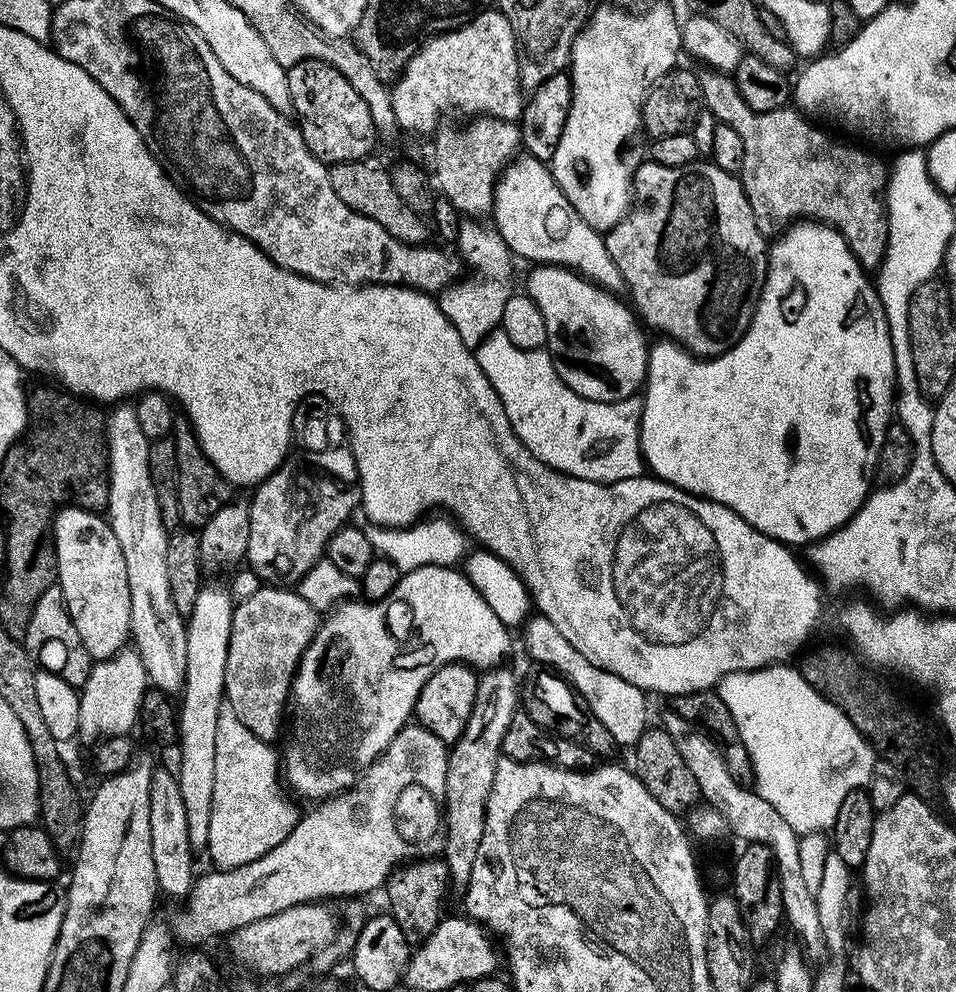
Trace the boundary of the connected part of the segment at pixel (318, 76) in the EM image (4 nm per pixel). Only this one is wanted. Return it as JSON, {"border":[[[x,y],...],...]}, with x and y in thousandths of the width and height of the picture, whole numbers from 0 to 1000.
{"border":[[[314,60],[300,74],[309,124],[332,159],[346,167],[390,156],[395,134],[387,119],[387,107],[349,67],[336,60]]]}

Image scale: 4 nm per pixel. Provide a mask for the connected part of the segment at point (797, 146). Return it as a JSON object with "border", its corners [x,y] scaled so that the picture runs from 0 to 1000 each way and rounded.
{"border":[[[736,71],[731,74],[731,78],[735,108],[752,124],[768,127],[769,133],[776,139],[776,167],[772,176],[778,184],[778,195],[785,204],[785,212],[789,212],[795,235],[801,240],[815,239],[838,220],[845,224],[865,226],[881,236],[881,240],[887,245],[887,251],[895,257],[905,272],[919,271],[929,247],[927,191],[930,166],[891,145],[869,141],[860,130],[849,129],[850,122],[832,108],[821,107],[804,113],[790,113],[777,101],[765,76]]]}

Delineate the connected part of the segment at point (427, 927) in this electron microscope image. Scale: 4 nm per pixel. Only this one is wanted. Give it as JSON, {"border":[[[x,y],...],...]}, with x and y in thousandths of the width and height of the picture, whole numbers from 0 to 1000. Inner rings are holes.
{"border":[[[460,865],[424,869],[406,882],[400,899],[406,902],[406,911],[410,914],[407,915],[408,921],[412,929],[416,929],[421,942],[425,942],[428,952],[438,954],[450,946],[451,940],[465,922],[464,906],[471,903],[469,874]]]}

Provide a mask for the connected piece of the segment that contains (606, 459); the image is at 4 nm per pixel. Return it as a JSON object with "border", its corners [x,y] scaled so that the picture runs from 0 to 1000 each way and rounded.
{"border":[[[513,335],[496,352],[504,377],[513,381],[513,389],[521,397],[538,429],[538,438],[571,470],[591,480],[641,488],[663,482],[675,475],[669,456],[669,415],[674,412],[668,398],[655,403],[626,405],[609,401],[582,376],[582,367],[571,353],[560,351],[547,355],[529,337]]]}

